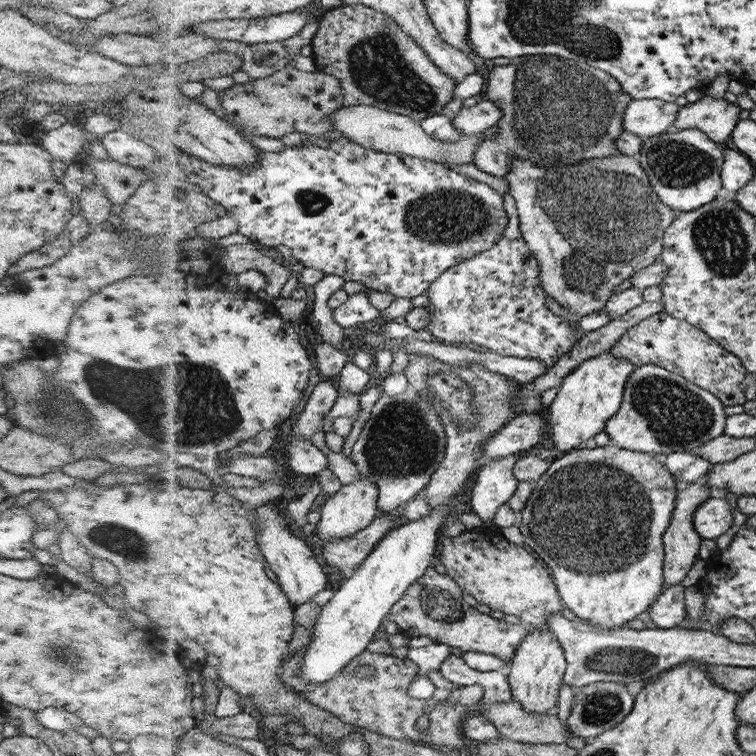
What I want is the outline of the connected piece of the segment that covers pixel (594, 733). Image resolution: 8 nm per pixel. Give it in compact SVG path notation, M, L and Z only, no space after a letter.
M593 682L582 686L578 696L573 701L572 713L567 719L568 727L574 735L592 740L616 727L618 723L630 715L636 706L636 698L633 698L624 684L614 682Z

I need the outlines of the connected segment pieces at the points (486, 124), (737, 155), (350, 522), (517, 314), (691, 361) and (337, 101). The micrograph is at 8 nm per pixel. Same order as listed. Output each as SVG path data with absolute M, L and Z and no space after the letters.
M483 101L470 107L462 107L457 114L452 115L454 126L464 135L475 135L492 128L503 117L504 113L493 101Z
M724 147L725 162L721 168L721 180L728 191L738 192L744 188L754 176L754 168L750 160L738 150Z
M362 476L358 482L343 485L322 508L322 517L318 523L318 535L315 540L325 544L356 536L366 530L381 516L380 498L381 488L378 488L378 485L366 476Z
M503 237L489 251L450 268L425 292L429 296L426 310L430 313L430 324L425 330L438 341L446 344L468 343L486 346L493 353L516 358L533 358L545 362L548 370L567 352L573 350L585 332L574 330L566 318L552 313L546 306L548 293L541 286L541 270L533 250L522 238L508 240Z
M666 312L652 314L629 328L610 353L618 359L633 363L635 368L656 364L660 368L669 369L670 372L692 381L696 386L708 389L725 406L743 405L747 401L745 391L740 388L747 373L740 358L718 344L718 341L714 341L709 334Z
M290 58L289 63L283 69L268 77L251 79L248 83L238 83L219 93L226 114L230 116L231 121L241 126L247 134L280 139L282 136L290 134L290 132L303 132L310 139L319 139L326 132L336 130L331 123L331 114L345 107L344 89L337 76L318 70L313 72L298 70L296 65L292 65L292 58Z

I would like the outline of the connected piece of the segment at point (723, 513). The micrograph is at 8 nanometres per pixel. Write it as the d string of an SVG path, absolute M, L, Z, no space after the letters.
M710 497L694 514L694 524L702 539L714 539L730 530L733 523L731 506L726 500Z

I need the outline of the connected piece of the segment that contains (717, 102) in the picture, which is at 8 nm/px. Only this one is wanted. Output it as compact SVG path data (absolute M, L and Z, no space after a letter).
M705 95L699 101L688 103L680 107L674 124L675 130L698 129L706 133L706 136L711 137L717 144L724 144L724 140L732 134L736 123L740 120L738 115L742 109L734 103L730 103L725 99L714 99Z

